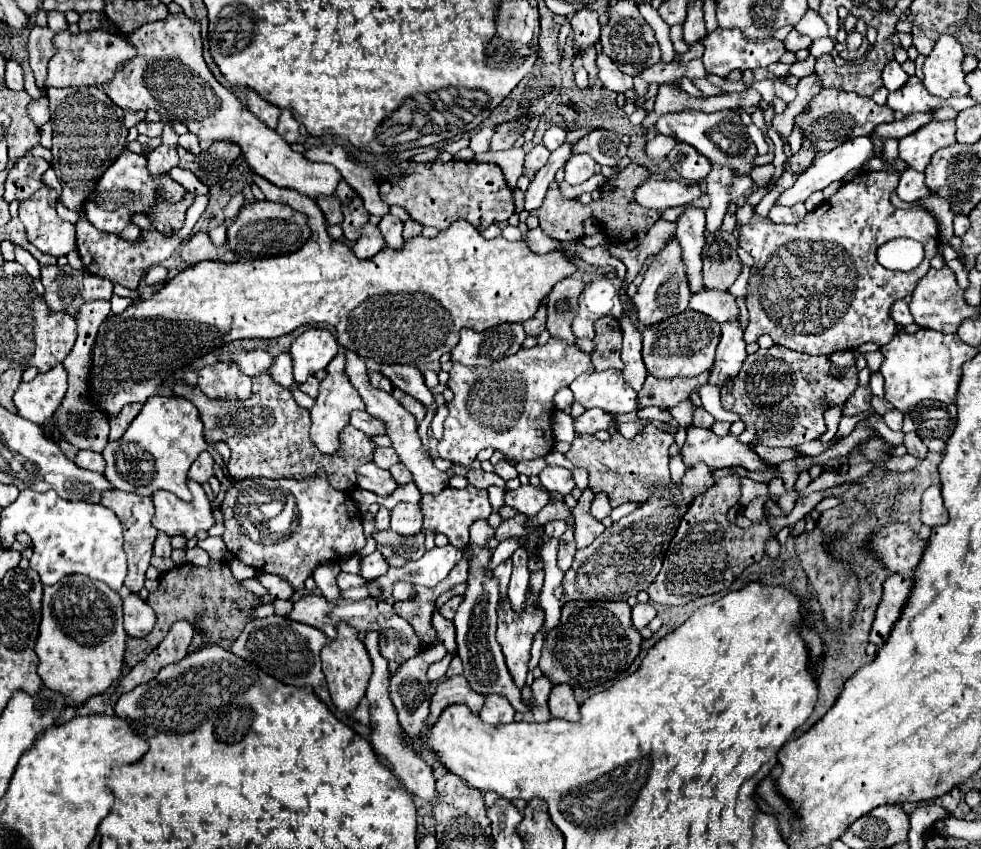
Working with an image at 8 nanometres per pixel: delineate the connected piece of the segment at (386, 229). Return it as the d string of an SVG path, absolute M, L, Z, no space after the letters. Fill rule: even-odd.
M392 214L382 216L378 228L382 230L388 248L394 248L394 250L402 248L402 244L404 244L404 238L402 238L402 222L396 216L392 216Z

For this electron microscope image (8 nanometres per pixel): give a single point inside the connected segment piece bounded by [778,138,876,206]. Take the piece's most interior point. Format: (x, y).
(852, 155)

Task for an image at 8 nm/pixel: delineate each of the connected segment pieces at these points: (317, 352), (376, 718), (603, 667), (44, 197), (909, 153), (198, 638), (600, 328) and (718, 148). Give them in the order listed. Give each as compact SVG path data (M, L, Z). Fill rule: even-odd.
M308 328L290 346L292 372L298 384L304 384L308 376L324 370L338 352L336 338L326 328Z
M368 632L366 638L364 638L364 646L366 646L368 656L372 660L372 676L370 676L370 686L366 690L366 698L370 702L370 728L372 728L370 744L372 744L374 752L404 782L408 792L412 792L414 796L420 796L426 802L432 802L436 798L436 778L434 778L432 768L420 756L416 756L416 752L412 752L412 748L408 748L408 744L404 744L402 728L400 728L400 724L396 720L396 708L392 708L392 702L388 700L388 676L390 676L390 670L388 670L388 662L378 652L378 632Z
M574 602L564 604L562 618L556 630L548 632L542 646L540 670L552 680L552 684L570 684L572 688L592 688L616 680L622 672L630 668L634 658L640 654L642 634L632 626L630 606L626 602Z
M40 188L40 192L20 204L18 212L28 242L34 244L40 252L66 256L68 252L76 250L76 226L64 222L56 214L54 188Z
M934 120L932 124L926 124L924 128L900 140L900 158L908 162L910 168L924 172L936 150L956 142L954 130L956 130L954 120L944 120L944 122Z
M210 560L210 564L200 566L200 570L194 564L182 564L182 566L172 568L166 574L162 574L160 588L148 596L148 604L154 608L158 620L156 620L152 634L148 634L144 640L128 638L124 662L130 668L136 666L138 662L142 662L166 638L168 630L178 620L188 620L196 628L196 633L188 648L189 652L202 648L202 644L208 646L208 644L216 644L218 640L234 640L242 632L244 624L248 622L250 610L254 610L256 604L260 604L260 598L256 594L240 588L240 582L232 576L228 562ZM232 608L244 608L244 612L238 614L238 612L232 612ZM216 612L224 612L224 620L216 620Z
M604 316L596 322L596 350L592 354L592 364L596 370L622 370L624 362L620 360L622 348L622 330L616 318Z
M680 110L680 112L668 112L664 116L658 118L658 122L654 124L658 134L670 136L678 142L690 144L692 148L696 148L700 154L704 154L710 162L720 164L720 166L728 166L730 170L738 170L740 174L748 174L752 166L756 152L756 144L750 140L746 126L742 124L740 116L732 110L720 110L720 112L698 112L698 110Z

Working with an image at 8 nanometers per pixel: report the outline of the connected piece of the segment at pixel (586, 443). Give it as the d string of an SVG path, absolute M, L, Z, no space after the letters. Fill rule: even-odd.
M648 424L640 434L632 440L626 440L620 434L612 434L606 442L596 440L594 436L580 436L576 434L566 458L580 468L586 468L590 474L590 488L592 492L606 492L610 498L610 506L616 508L626 502L642 502L644 496L650 492L650 484L668 484L668 448L674 442L672 432L664 432L664 428L656 424Z

